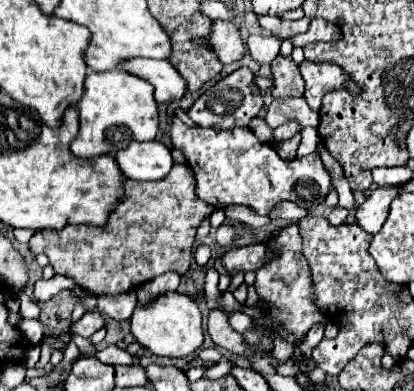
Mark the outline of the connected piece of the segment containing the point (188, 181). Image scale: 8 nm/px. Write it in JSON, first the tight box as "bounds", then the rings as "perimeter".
{"bounds":[28,164,214,296],"perimeter":[[[174,164],[170,174],[160,182],[126,180],[124,188],[126,188],[126,196],[114,208],[104,228],[64,226],[62,230],[40,230],[40,232],[34,232],[34,236],[30,238],[30,244],[28,244],[30,252],[46,254],[56,274],[72,278],[84,292],[92,296],[118,296],[168,271],[184,274],[190,268],[190,254],[194,246],[196,228],[202,224],[204,218],[208,218],[214,212],[212,206],[196,198],[196,180],[192,170],[186,164]]]}

